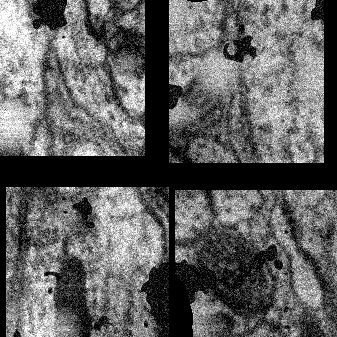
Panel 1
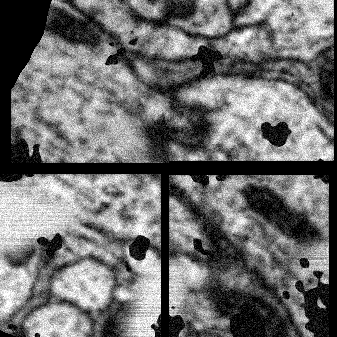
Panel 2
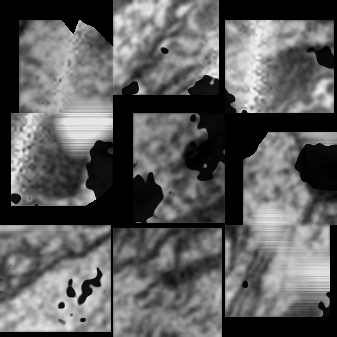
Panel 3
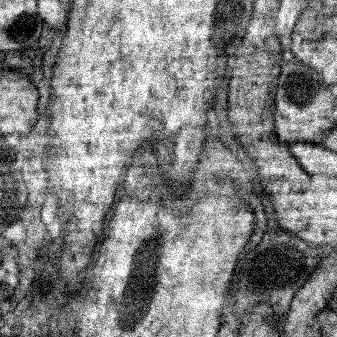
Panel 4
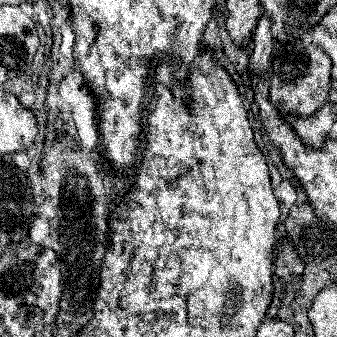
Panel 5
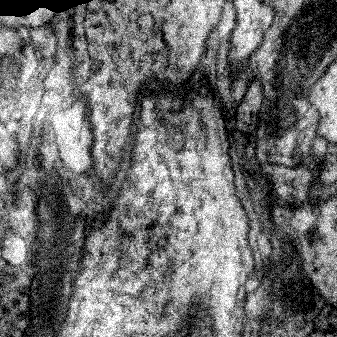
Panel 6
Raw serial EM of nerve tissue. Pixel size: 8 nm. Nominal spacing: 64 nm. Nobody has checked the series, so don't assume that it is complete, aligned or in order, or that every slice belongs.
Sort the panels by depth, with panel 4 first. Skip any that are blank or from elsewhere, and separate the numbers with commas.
4, 1, 2, 3, 5, 6

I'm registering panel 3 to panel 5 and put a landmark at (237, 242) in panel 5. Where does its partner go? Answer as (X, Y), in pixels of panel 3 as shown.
(30, 327)

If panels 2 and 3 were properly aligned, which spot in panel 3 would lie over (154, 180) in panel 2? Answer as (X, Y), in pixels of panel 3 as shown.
(118, 7)

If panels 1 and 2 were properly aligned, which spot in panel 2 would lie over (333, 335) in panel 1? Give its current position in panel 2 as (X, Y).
(259, 293)

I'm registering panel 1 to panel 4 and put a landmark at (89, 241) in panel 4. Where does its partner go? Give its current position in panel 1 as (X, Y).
(10, 298)

